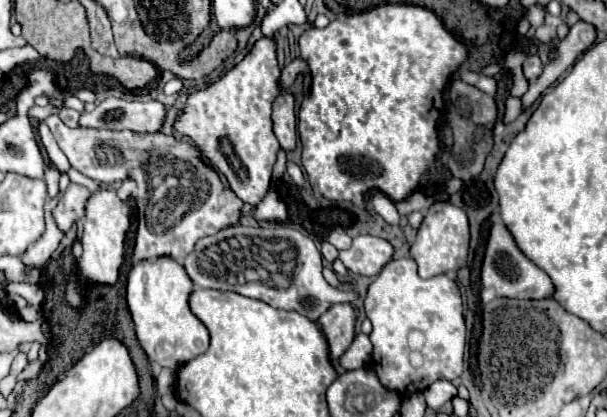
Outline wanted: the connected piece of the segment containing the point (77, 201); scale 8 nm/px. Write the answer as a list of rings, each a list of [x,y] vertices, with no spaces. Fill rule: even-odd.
[[[69,184],[69,188],[63,194],[63,198],[53,208],[53,220],[55,220],[57,228],[63,234],[73,226],[73,222],[77,222],[83,216],[87,196],[89,196],[89,192],[85,188],[77,186],[77,184]]]

